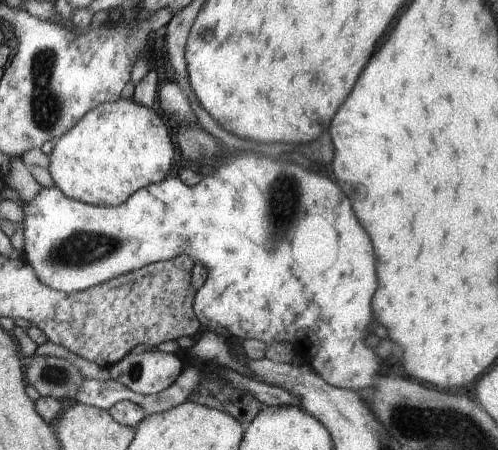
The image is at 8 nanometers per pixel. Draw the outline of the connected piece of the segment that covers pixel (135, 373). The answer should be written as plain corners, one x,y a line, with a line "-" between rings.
147,348
141,354
126,354
108,369
112,379
121,382
127,389
151,395
168,388
184,367
178,355

